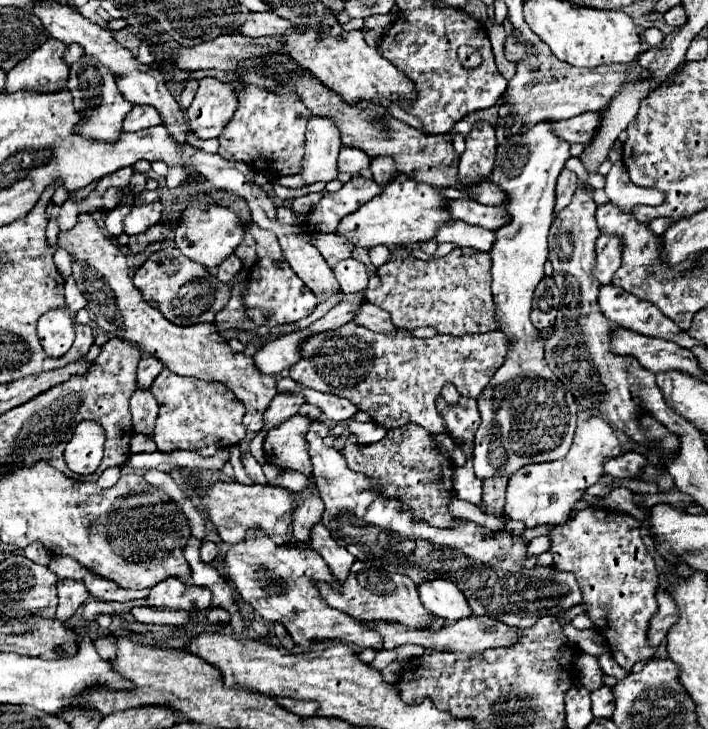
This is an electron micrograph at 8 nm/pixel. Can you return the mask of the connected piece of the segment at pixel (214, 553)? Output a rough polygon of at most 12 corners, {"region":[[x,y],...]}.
{"region":[[210,541],[202,543],[200,553],[204,563],[216,561],[218,547]]}

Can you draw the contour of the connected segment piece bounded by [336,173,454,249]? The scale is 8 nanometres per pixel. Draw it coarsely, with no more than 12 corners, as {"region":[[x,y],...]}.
{"region":[[400,173],[342,219],[360,247],[416,245],[454,221],[438,187]]}

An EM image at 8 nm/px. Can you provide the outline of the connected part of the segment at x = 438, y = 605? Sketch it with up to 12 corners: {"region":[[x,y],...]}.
{"region":[[446,579],[418,591],[426,609],[448,623],[472,615],[464,593]]}

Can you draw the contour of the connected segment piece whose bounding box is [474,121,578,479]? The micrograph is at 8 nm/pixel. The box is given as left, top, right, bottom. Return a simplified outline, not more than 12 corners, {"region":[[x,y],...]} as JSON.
{"region":[[542,121],[496,147],[492,293],[506,363],[478,397],[480,479],[562,459],[574,395],[530,321],[570,143]]}

